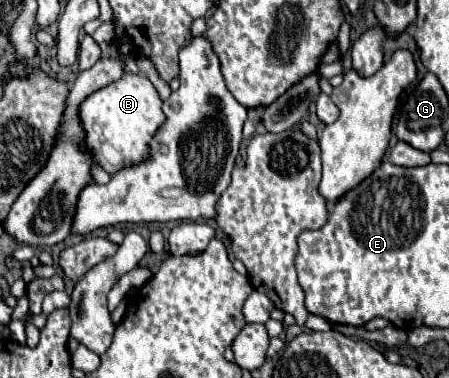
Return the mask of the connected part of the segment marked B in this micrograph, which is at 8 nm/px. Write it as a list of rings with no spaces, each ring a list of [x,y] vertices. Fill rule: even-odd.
[[[124,73],[122,79],[90,93],[78,109],[78,119],[86,133],[84,147],[94,157],[94,161],[112,173],[116,167],[128,167],[128,163],[140,163],[148,155],[148,139],[156,133],[156,127],[164,123],[162,99],[144,75]]]

